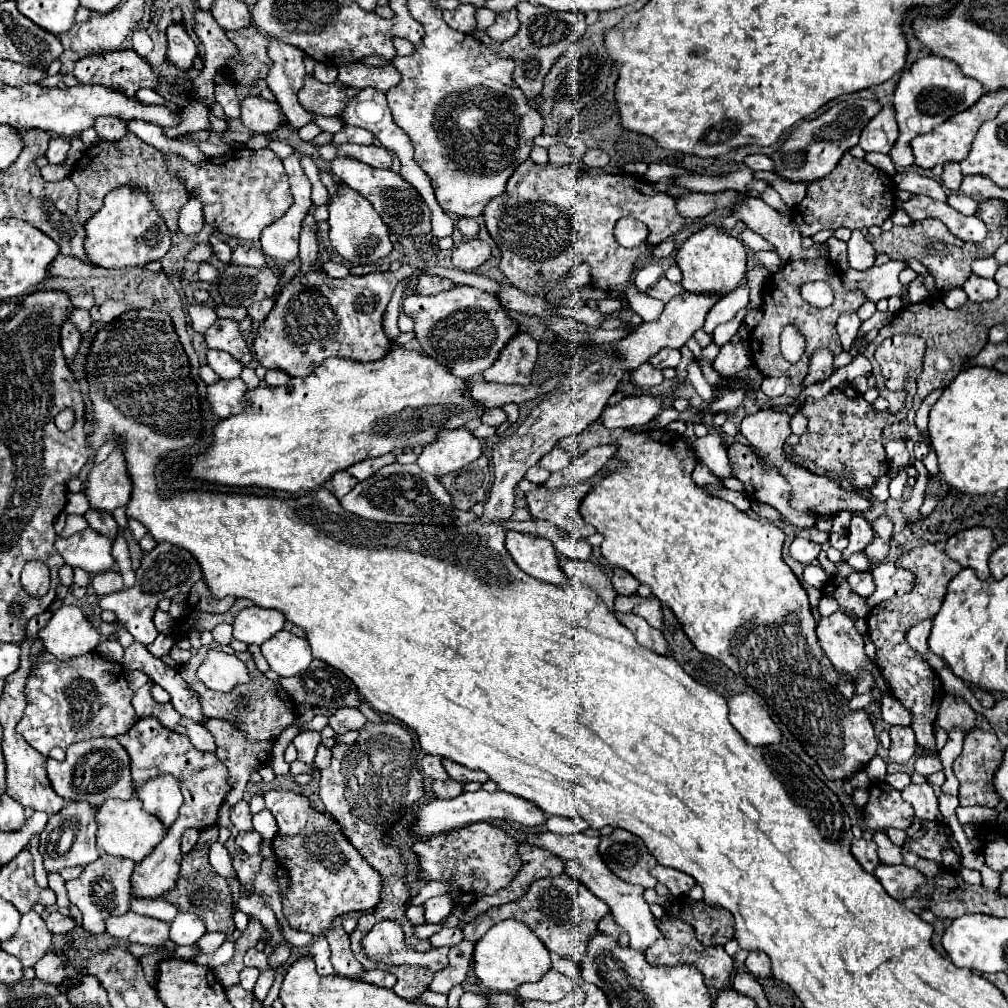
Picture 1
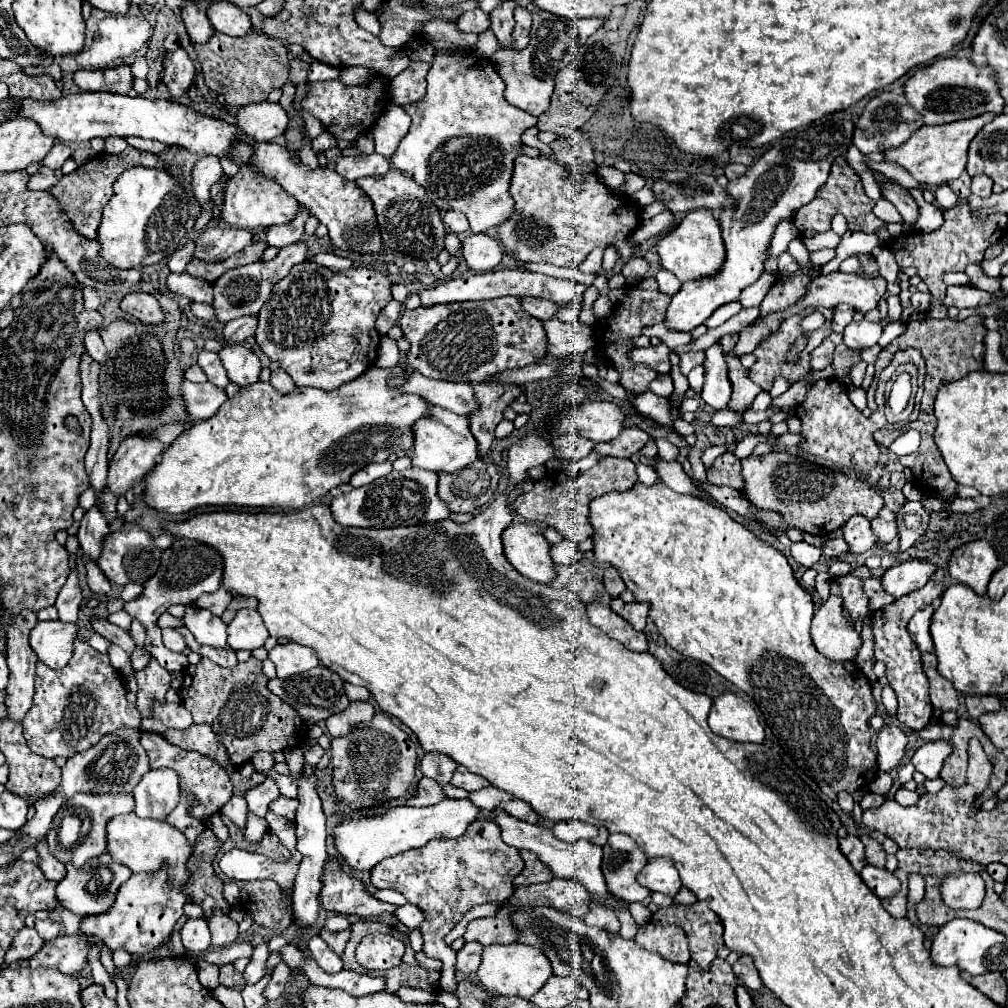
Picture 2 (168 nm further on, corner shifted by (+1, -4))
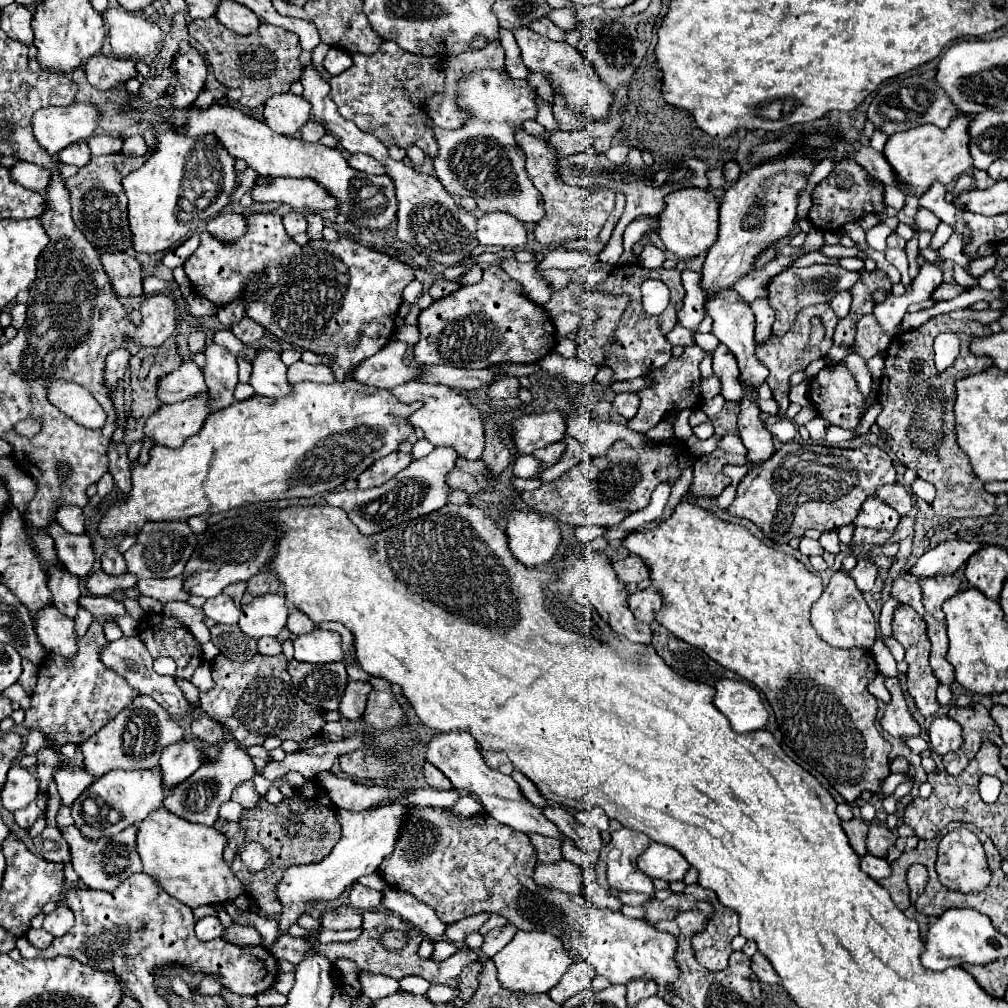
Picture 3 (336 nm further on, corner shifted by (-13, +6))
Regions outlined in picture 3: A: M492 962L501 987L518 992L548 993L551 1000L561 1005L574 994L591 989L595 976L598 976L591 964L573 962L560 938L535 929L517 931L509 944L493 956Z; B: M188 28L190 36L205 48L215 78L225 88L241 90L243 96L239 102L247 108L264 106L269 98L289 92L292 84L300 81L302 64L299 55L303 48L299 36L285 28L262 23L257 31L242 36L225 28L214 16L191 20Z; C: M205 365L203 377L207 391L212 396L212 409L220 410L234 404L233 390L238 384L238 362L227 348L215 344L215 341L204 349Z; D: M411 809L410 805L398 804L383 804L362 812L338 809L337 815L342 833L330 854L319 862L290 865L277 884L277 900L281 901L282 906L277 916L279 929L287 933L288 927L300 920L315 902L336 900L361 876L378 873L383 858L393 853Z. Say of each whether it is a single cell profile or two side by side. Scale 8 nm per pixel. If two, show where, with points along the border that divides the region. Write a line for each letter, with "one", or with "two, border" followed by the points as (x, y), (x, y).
A: two, border (573, 962), (560, 978), (548, 993)
B: one
C: one
D: one

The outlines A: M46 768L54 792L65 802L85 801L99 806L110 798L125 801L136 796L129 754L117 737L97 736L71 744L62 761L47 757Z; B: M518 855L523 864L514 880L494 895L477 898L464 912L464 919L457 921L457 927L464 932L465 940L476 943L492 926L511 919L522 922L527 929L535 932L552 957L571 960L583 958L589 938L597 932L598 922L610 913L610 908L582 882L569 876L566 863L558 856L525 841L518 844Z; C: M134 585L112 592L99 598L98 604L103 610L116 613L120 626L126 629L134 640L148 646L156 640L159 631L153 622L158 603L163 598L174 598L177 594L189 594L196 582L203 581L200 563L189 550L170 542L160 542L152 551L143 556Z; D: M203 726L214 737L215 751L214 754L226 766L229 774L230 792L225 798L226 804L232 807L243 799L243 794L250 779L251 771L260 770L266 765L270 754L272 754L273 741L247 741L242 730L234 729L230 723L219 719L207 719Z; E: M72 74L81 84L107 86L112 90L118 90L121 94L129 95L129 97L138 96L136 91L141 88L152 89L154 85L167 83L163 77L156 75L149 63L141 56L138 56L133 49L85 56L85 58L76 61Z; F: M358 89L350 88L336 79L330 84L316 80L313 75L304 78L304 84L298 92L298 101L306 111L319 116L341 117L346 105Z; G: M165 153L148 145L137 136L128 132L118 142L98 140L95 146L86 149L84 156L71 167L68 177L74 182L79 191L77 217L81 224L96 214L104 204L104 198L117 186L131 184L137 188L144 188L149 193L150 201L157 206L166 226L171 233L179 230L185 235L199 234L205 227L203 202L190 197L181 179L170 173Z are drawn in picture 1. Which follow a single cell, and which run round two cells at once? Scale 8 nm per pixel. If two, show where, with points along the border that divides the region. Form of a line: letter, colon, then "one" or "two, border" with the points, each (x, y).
A: one
B: two, border (566, 873), (563, 872), (558, 875), (536, 879), (522, 895), (483, 911), (462, 929)
C: one
D: one
E: one
F: one
G: two, border (190, 197), (179, 210), (177, 219), (179, 229)

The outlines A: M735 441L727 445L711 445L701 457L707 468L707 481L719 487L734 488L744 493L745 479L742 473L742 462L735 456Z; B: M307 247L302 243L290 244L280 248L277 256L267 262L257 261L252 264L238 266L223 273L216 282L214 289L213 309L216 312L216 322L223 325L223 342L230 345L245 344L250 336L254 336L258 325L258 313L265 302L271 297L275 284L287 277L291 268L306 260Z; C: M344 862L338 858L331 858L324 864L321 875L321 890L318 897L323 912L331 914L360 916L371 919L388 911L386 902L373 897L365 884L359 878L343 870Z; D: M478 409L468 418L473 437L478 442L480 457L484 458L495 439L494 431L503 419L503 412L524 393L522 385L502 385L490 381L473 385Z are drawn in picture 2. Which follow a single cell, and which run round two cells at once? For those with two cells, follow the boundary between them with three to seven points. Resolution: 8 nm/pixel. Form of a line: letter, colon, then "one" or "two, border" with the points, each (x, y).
A: two, border (733, 451), (726, 451), (719, 455), (711, 463), (708, 470)
B: two, border (257, 316), (248, 314), (235, 317), (222, 324)
C: one
D: one

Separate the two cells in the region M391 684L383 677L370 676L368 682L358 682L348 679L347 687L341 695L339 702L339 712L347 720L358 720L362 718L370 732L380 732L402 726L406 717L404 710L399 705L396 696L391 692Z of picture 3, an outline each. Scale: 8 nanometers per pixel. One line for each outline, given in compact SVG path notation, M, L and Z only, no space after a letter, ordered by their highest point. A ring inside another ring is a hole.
M370 676L369 684L372 684L366 710L362 716L367 730L380 732L402 726L406 717L404 710L399 705L396 696L391 692L391 684L383 677Z
M348 679L347 687L341 695L338 708L342 717L351 721L361 719L366 710L370 692L372 692L372 684L369 684L369 682Z

